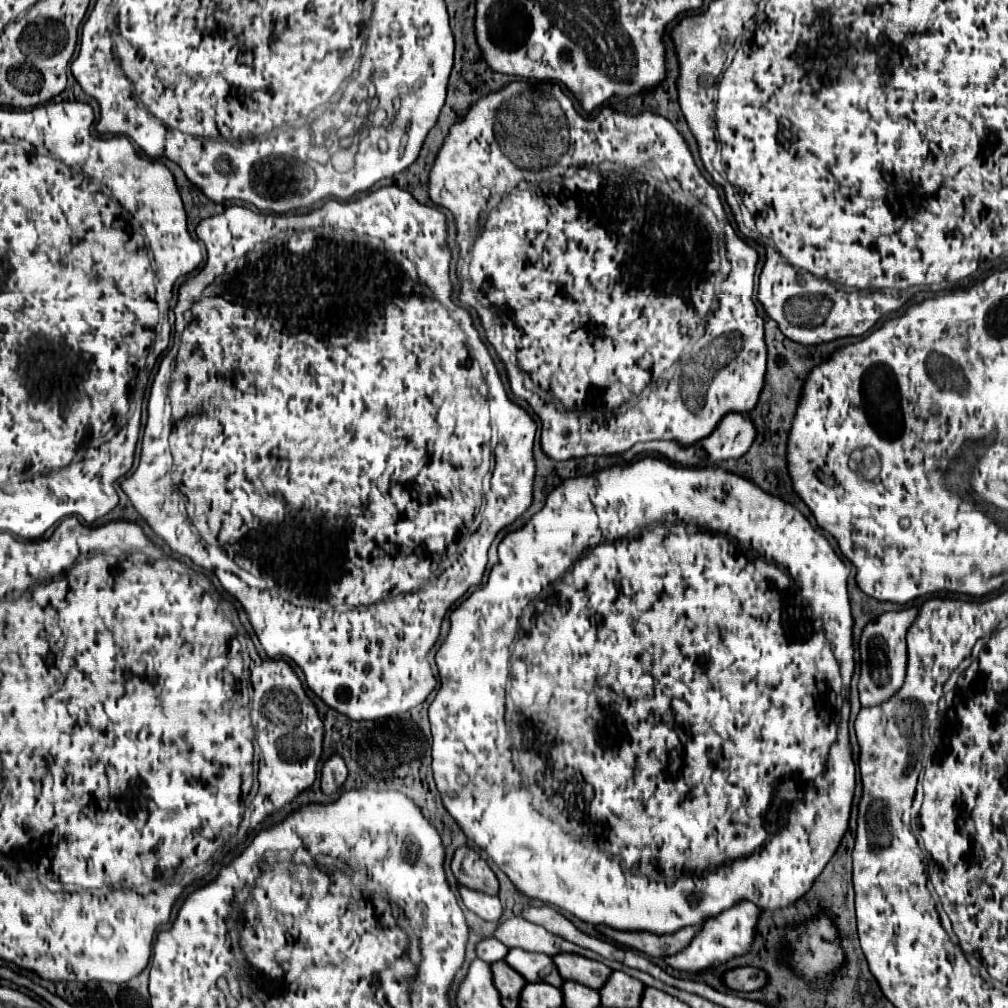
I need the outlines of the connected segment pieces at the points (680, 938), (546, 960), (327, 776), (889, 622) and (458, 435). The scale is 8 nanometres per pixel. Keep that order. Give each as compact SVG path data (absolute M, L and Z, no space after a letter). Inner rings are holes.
M598 924L594 928L602 936L606 936L614 942L626 944L628 948L634 948L642 954L656 956L656 958L672 956L672 954L680 952L684 946L690 944L692 936L696 936L696 930L700 930L698 926L688 926L688 928L682 928L680 932L658 936L658 934L652 934L652 932L622 932L622 930L614 930L610 926L602 926L602 924Z
M512 948L504 962L512 966L516 972L520 972L520 976L524 976L526 982L546 982L556 988L560 988L564 982L556 972L552 958L546 954L534 954L520 948Z
M332 756L324 762L322 768L322 790L330 794L328 790L340 790L346 782L346 766L340 756Z
M908 608L900 612L886 612L876 620L868 622L860 636L860 680L858 694L862 706L876 706L890 698L904 682L906 672L906 630L914 622L918 610Z
M388 186L388 188L378 188L378 190L373 190L373 191L374 191L374 192L372 192L372 189L371 189L371 188L370 188L370 190L369 190L369 192L370 192L370 194L368 194L368 196L365 196L365 195L366 195L366 194L367 194L367 193L368 193L368 192L367 192L367 190L366 190L366 192L358 192L358 194L354 194L354 196L352 196L352 198L348 198L348 199L350 199L350 202L348 202L348 201L346 201L346 202L344 202L344 201L343 201L343 202L340 202L340 201L339 201L339 199L340 199L340 198L335 198L335 199L334 199L334 198L322 198L322 200L320 200L320 202L314 202L314 204L312 204L312 206L306 206L306 208L300 208L300 209L298 209L298 211L293 211L293 213L291 213L291 214L258 214L258 212L254 212L254 210L250 210L250 208L242 208L242 206L232 206L232 208L228 208L228 210L226 210L226 212L222 212L222 214L216 214L216 216L212 216L212 218L206 218L206 220L202 220L202 222L200 222L200 224L198 224L198 228L196 228L196 236L198 236L198 238L200 238L200 240L202 240L202 242L204 242L204 244L206 244L206 250L208 250L208 262L206 262L206 266L204 266L204 270L202 270L202 272L200 272L200 274L198 274L198 276L192 276L192 278L190 278L190 280L186 280L186 284L184 284L184 286L182 286L182 288L180 288L180 292L178 292L178 304L176 304L176 308L174 308L174 310L190 310L190 312L192 312L192 322L190 322L190 324L188 324L188 326L186 326L186 328L184 328L184 332L182 332L182 342L180 342L180 341L173 341L173 346L174 346L174 342L178 342L178 348L176 348L176 351L177 351L177 350L178 350L178 354L176 354L176 360L174 360L174 372L172 372L172 384L170 384L170 390L168 390L168 364L166 364L166 362L162 362L162 364L160 364L160 370L158 370L158 374L156 374L156 380L154 380L154 386L152 386L152 394L150 394L150 402L148 402L148 416L150 416L150 422L148 422L148 426L146 426L146 430L144 430L144 440L142 440L142 450L144 450L144 456L142 456L142 458L140 458L140 464L138 464L138 468L136 468L136 472L134 472L134 474L132 474L132 476L128 476L128 478L126 478L126 480L124 480L124 482L122 482L122 488L124 488L124 492L126 492L126 494L128 494L128 498L130 498L130 502L132 502L132 504L134 504L134 508L136 508L136 510L138 510L138 512L140 512L140 516L142 516L142 518L144 518L144 520L146 520L146 522L148 522L148 526L150 526L150 528L152 528L152 530L154 530L154 532L156 532L156 534L158 534L158 536L160 536L160 538L164 538L164 540L166 540L166 542L168 542L168 546L170 546L170 548L172 548L172 552L176 552L176 554L180 554L180 556L186 556L186 558L190 558L190 560L192 560L192 562L194 562L194 564L198 564L198 566L202 566L202 568L206 568L206 570L212 570L212 572L214 572L214 574L216 574L216 576L218 576L218 580L220 580L220 584L222 584L222 586L224 586L224 590L226 590L226 592L230 592L230 594L232 594L232 596L234 596L234 598L236 598L236 600L238 600L238 602L240 602L240 604L242 604L242 606L244 606L244 610L246 610L246 612L248 612L248 618L250 618L250 622L252 622L252 626L254 626L254 630L256 630L256 636L258 636L258 640L260 640L260 644L262 644L262 648L264 648L264 650L266 650L266 654L268 654L268 656L270 656L270 658L290 658L290 660L294 660L294 662L296 662L296 664L298 664L298 666L300 666L300 668L302 668L302 672L304 672L304 676L306 676L306 684L308 684L308 688L310 688L310 690L312 690L312 692L314 692L314 694L316 694L316 696L318 696L318 698L322 698L322 700L324 700L324 702L326 702L326 704L328 704L328 706L330 706L330 708L334 708L334 710L338 710L338 712L340 712L340 714L344 714L344 716L348 716L348 718L352 718L352 720L376 720L376 718L384 718L384 716L398 716L398 714L404 714L404 712L408 712L408 710L410 710L410 708L414 708L414 706L418 706L418 704L422 704L422 702L424 702L424 700L426 700L426 696L428 696L428 694L430 694L430 692L432 692L432 690L434 690L434 686L436 686L436 678L434 678L434 674L432 674L432 668L430 668L430 664L428 664L428 652L430 652L430 650L432 650L432 646L434 646L434 644L436 644L436 640L438 640L438 636L440 636L440 626L442 626L442 620L444 620L444 616L446 616L446 612L448 612L448 610L450 610L450 606L452 606L452 604L454 604L454 602L456 602L456 600L460 600L460 598L462 598L462 596L464 596L464 594L466 594L466 592L468 592L468 590L470 590L470 588L472 588L472 586L480 586L480 584L482 584L482 576L484 576L484 568L486 568L486 554L488 554L488 548L490 548L490 544L492 544L492 542L494 542L494 538L496 538L496 534L498 534L498 532L500 532L500 530L502 530L502 528L506 528L506 526L510 526L510 524L512 524L512 522L514 522L514 520L516 520L516 518L518 518L518 516L520 516L520 514L524 514L524 512L526 512L526 510L528 510L528 506L530 506L530 504L532 504L532 480L534 480L534 470L536 470L536 466L534 466L534 458L532 458L532 444L534 444L534 436L536 436L536 424L534 424L534 420L532 420L532 418L530 418L530 416L528 416L528 414L526 414L526 412L524 412L524 410L522 410L522 408L518 408L518 406L516 406L516 404L512 404L512 402L510 402L510 400L508 400L508 396L506 396L506 390L504 390L504 386L502 386L502 382L500 382L500 376L498 376L498 378L496 378L496 370L494 370L494 364L492 364L492 358L490 358L490 354L488 354L488 350L486 350L486 346L484 346L484 348L480 348L480 346L478 346L478 344L480 344L480 336L478 336L478 332L476 332L476 330L474 330L474 328L472 328L472 318L471 318L471 315L470 315L470 313L469 313L469 310L468 310L468 309L467 309L467 308L466 308L466 307L465 307L465 308L464 308L464 307L462 307L462 306L461 306L461 307L458 307L458 306L456 306L456 304L454 304L454 302L452 302L452 300L450 300L450 292L448 292L448 290L446 290L446 294L448 294L448 296L446 296L446 298L444 298L444 294L442 294L442 286L448 286L448 284L444 284L444 282L448 282L448 264L450 264L450 250L448 250L448 246L446 246L446 216L444 216L444 214L442 214L442 212L440 212L440 210L436 210L436 208L432 208L432 206L424 206L424 204L420 204L420 202L416 202L416 200L414 200L414 198L412 198L412 196L410 196L410 194L408 194L408 192L406 192L406 190L400 190L400 188L396 188L396 186ZM490 468L492 468L492 472L494 472L494 474L492 474L492 476L490 476L490 478L492 478L492 480L490 480L490 478L488 478L488 480L486 480L486 482L484 482L484 486L486 486L486 490L488 490L488 492L484 492L484 486L482 486L482 480L484 480L484 476L486 476L486 474L488 474L488 470L490 470ZM310 614L316 614L316 618L318 618L318 620L310 620Z

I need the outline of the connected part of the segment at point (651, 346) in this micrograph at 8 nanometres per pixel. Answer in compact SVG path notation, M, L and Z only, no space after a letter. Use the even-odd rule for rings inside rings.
M520 80L520 82L510 82L504 88L492 92L488 96L482 96L478 102L474 102L470 106L468 114L450 128L448 136L444 138L444 144L438 150L434 166L430 170L428 196L434 204L450 210L454 215L462 256L468 256L468 244L472 244L470 246L470 264L468 264L468 282L462 282L462 286L460 286L460 302L472 306L476 310L480 322L484 324L490 344L494 346L496 354L504 362L510 390L518 398L524 398L528 402L528 406L532 408L532 412L536 412L536 416L540 418L540 422L542 422L540 446L542 446L542 452L550 460L564 462L564 460L584 458L584 456L622 454L624 450L632 448L636 442L648 442L648 440L670 440L670 442L678 442L682 448L688 448L688 446L704 440L704 436L710 436L710 432L716 428L716 424L720 424L720 420L726 414L730 414L730 412L748 414L748 412L752 412L752 408L756 408L756 404L760 400L760 392L764 388L764 376L766 376L766 358L768 358L766 344L764 344L764 320L758 316L756 304L752 300L752 280L754 280L754 272L756 272L760 256L750 244L746 244L736 234L730 224L724 228L727 257L732 264L732 270L730 270L730 274L728 274L728 278L722 284L722 290L718 294L720 308L708 318L706 332L702 332L702 348L696 346L696 342L700 342L700 334L694 338L692 332L698 330L698 322L708 316L708 312L712 310L710 302L716 300L716 292L706 294L706 290L702 290L702 292L698 290L698 288L704 288L704 282L708 280L704 270L710 264L710 240L706 240L706 236L702 234L696 218L688 218L686 204L678 198L678 192L682 192L682 190L692 192L716 216L720 216L720 212L724 212L724 206L720 202L718 190L696 168L688 142L672 126L670 120L666 120L654 112L622 114L622 112L614 110L612 106L604 106L594 118L588 118L588 116L584 118L582 114L576 112L576 108L572 106L572 100L562 92L562 88L558 84L546 84L542 94L554 96L560 102L560 106L566 114L566 120L568 120L570 140L568 140L566 154L544 154L544 138L536 138L536 114L530 112L530 100L536 94L538 94L536 90L532 90L530 86L526 86L524 80ZM506 154L516 154L516 164ZM542 160L546 160L544 168L534 172L532 168L542 164ZM494 198L496 198L496 206L486 210L488 202ZM632 402L636 402L634 408L628 408L626 412L622 412L622 420L616 420L620 406L632 404Z

